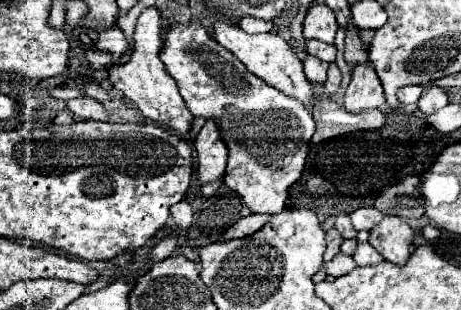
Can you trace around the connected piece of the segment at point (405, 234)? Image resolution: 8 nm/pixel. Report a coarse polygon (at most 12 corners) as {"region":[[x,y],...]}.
{"region":[[384,216],[370,244],[394,264],[410,256],[414,230],[396,216]]}

